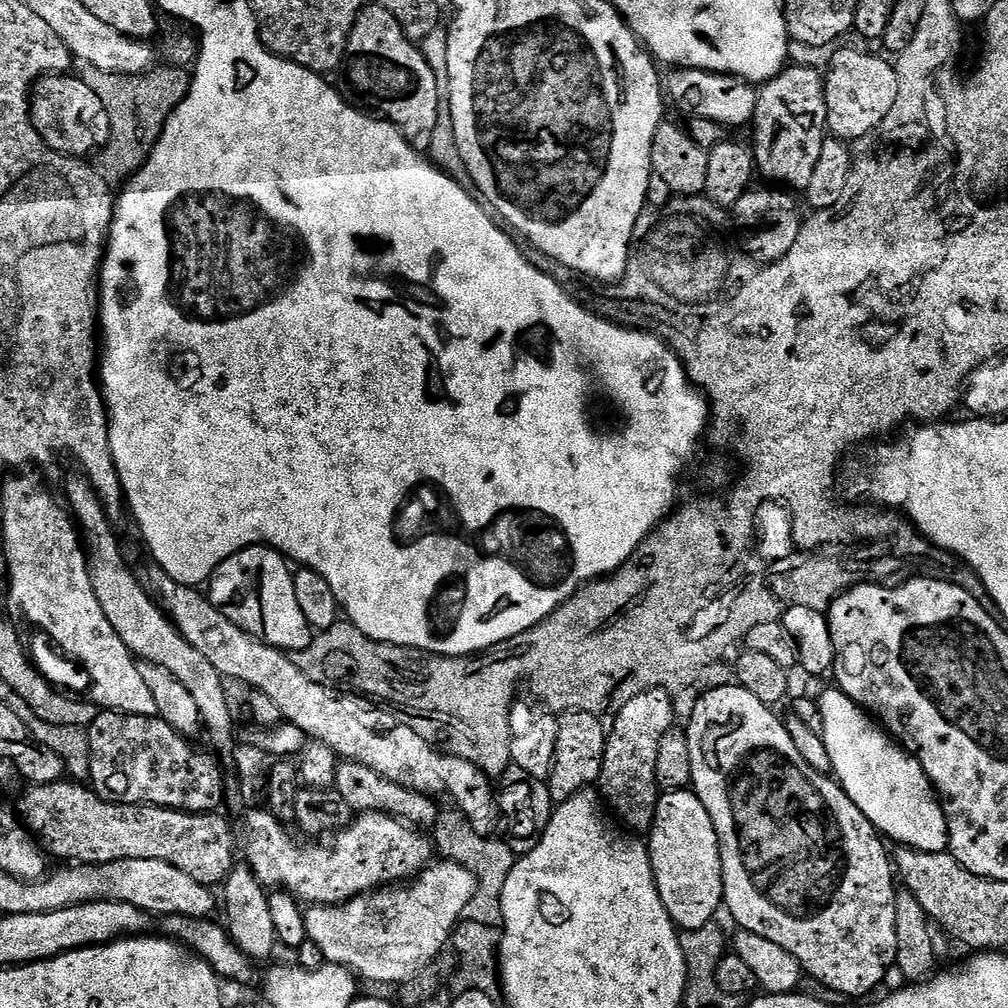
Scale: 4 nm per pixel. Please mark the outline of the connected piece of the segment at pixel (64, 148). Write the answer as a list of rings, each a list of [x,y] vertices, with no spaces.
[[[57,74],[40,77],[32,89],[31,101],[32,124],[52,152],[84,158],[87,157],[87,152],[95,153],[98,145],[112,136],[110,118],[102,106],[102,98],[98,98],[98,94],[94,94],[94,90],[90,90],[90,86],[86,86],[86,82],[80,79],[79,75]]]

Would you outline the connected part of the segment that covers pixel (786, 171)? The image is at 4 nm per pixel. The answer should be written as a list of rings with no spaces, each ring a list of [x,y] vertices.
[[[785,67],[779,76],[767,81],[759,89],[755,124],[756,133],[753,134],[751,143],[754,145],[759,175],[768,179],[765,181],[792,190],[807,190],[814,174],[814,166],[818,166],[818,157],[822,155],[828,126],[824,76],[812,68]]]

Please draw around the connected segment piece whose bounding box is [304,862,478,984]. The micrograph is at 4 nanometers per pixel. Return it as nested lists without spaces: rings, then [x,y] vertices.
[[[459,862],[433,863],[407,885],[392,886],[363,896],[356,896],[345,904],[312,906],[304,912],[308,939],[318,944],[325,961],[341,964],[357,977],[377,980],[380,984],[411,982],[440,951],[449,947],[452,933],[461,923],[466,902],[476,897],[478,881],[471,870]]]

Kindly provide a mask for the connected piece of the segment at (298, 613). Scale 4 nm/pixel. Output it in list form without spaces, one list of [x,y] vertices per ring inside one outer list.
[[[257,546],[255,548],[243,548],[238,554],[226,558],[216,567],[216,572],[210,581],[210,599],[212,604],[234,626],[238,626],[242,631],[250,633],[251,636],[271,646],[279,648],[285,654],[299,654],[305,652],[312,645],[314,629],[306,622],[306,617],[298,607],[298,597],[294,594],[294,572],[289,561],[281,556],[279,552],[267,546]]]

